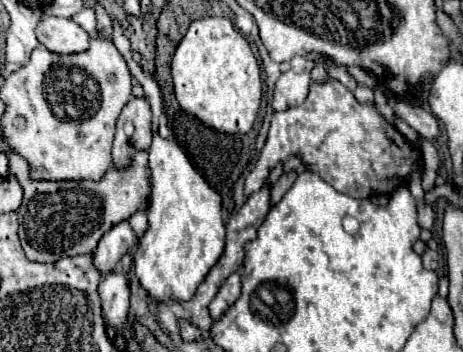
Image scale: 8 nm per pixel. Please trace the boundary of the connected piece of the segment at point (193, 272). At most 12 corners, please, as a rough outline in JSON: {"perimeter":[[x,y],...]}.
{"perimeter":[[112,41],[152,109],[148,231],[134,273],[186,301],[224,251],[220,195],[158,132],[162,95]]}

